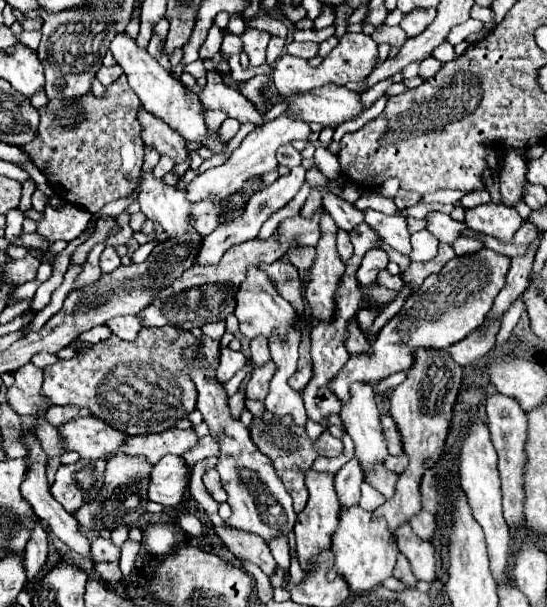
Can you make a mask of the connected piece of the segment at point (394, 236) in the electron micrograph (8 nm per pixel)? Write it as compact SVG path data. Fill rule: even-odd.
M364 209L364 223L368 223L380 237L384 243L388 243L394 251L402 253L402 255L410 255L412 253L412 245L410 245L410 233L408 233L408 225L406 219L400 215L384 215L378 213L374 209Z

